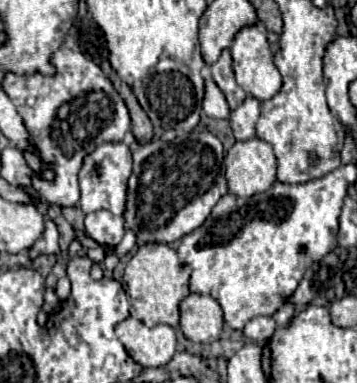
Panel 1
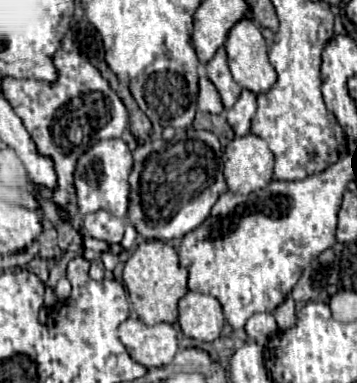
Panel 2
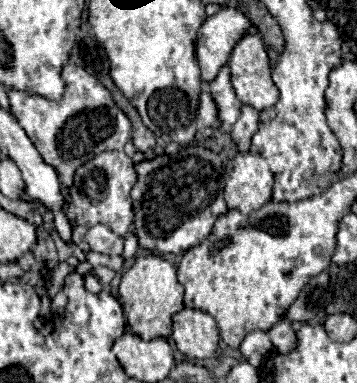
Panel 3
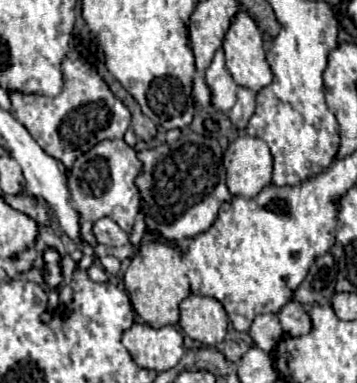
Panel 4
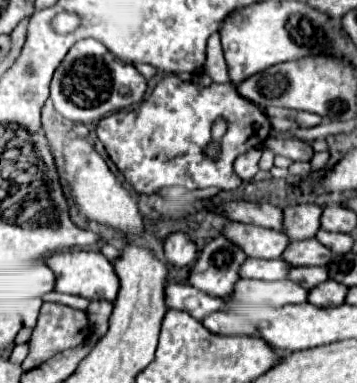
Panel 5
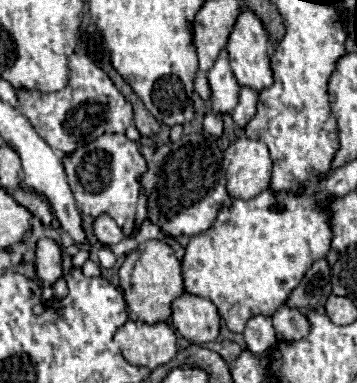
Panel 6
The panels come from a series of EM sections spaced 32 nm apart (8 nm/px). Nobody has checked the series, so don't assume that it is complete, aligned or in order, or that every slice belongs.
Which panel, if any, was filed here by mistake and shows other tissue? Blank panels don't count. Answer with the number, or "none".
5

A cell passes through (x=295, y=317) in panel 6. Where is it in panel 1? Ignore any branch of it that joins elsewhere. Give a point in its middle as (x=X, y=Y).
(x=282, y=318)

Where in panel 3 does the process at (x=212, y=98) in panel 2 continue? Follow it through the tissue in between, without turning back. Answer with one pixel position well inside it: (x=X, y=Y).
(x=209, y=111)

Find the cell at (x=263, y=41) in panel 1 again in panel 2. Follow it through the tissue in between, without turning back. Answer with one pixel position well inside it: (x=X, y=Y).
(x=247, y=58)

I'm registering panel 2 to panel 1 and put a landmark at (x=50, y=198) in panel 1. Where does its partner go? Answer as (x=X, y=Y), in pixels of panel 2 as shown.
(x=49, y=199)

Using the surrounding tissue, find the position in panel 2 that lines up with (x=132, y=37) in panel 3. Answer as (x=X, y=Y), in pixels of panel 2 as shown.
(x=126, y=22)

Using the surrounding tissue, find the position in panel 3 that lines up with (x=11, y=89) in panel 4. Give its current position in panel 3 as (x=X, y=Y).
(x=14, y=93)

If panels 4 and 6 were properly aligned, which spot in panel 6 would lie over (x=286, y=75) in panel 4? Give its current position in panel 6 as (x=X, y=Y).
(x=290, y=78)

